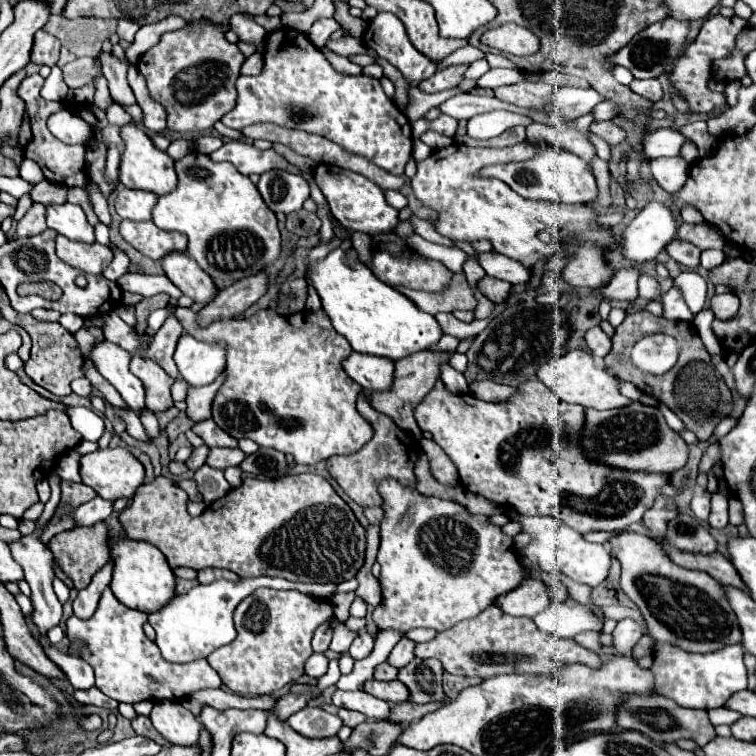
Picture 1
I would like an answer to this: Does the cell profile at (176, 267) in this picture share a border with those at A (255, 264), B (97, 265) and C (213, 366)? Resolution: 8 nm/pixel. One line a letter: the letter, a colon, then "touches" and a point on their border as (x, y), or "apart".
A: touches (202, 268)
B: apart
C: apart

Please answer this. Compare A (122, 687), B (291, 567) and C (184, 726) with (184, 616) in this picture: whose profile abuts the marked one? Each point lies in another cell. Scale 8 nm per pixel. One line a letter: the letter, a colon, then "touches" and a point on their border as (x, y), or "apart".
A: touches (173, 661)
B: touches (289, 579)
C: apart

